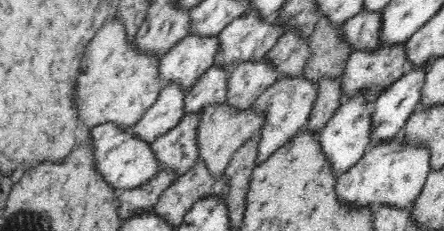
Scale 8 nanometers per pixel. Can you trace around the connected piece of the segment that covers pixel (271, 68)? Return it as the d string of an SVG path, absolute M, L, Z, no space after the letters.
M268 54L254 60L240 60L230 68L228 82L228 100L238 104L240 108L254 106L260 94L280 76L274 62L270 62Z

